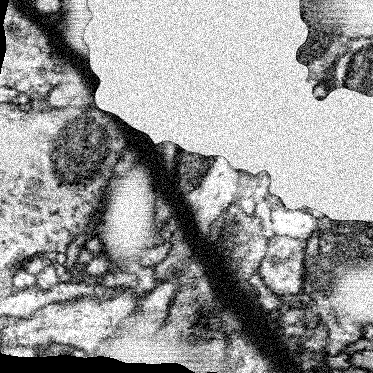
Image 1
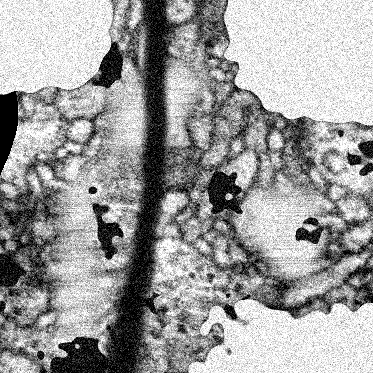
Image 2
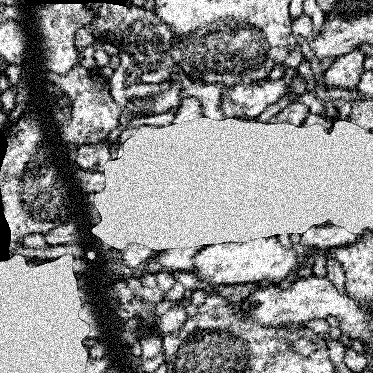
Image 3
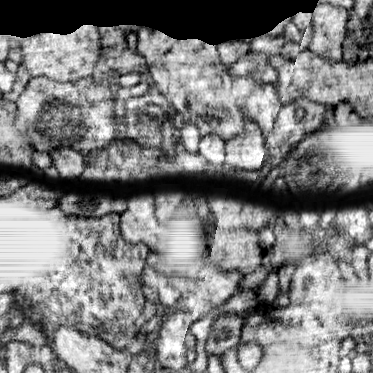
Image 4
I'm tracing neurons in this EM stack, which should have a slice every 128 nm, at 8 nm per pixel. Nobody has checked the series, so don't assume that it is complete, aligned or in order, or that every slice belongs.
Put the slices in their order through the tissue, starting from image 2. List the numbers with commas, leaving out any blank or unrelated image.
2, 4, 1, 3

